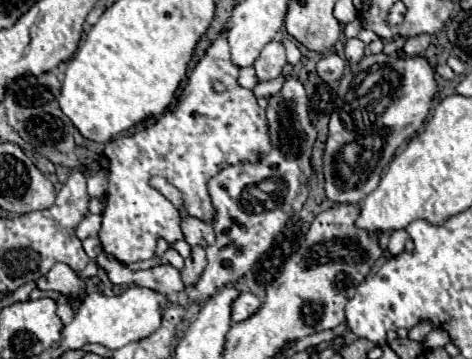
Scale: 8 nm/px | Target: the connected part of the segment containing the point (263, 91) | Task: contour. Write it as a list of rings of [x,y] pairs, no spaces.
[[[274,79],[269,82],[259,83],[256,87],[254,87],[254,89],[252,89],[252,91],[255,97],[259,99],[259,98],[273,96],[279,93],[281,87],[282,87],[282,83],[279,84],[276,82],[276,79]]]

